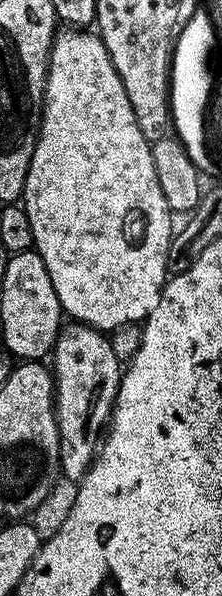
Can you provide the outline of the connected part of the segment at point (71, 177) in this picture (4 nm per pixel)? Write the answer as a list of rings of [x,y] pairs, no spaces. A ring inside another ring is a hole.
[[[66,27],[63,30],[63,33],[62,30],[55,32],[54,42],[50,45],[46,90],[42,96],[42,122],[38,125],[38,138],[32,151],[20,204],[28,215],[28,223],[32,223],[33,252],[38,253],[40,259],[44,259],[44,267],[48,267],[48,275],[52,279],[52,287],[56,287],[56,299],[60,299],[63,314],[75,322],[91,325],[94,329],[113,331],[116,327],[124,327],[124,323],[145,322],[146,316],[160,303],[162,289],[168,280],[166,264],[172,236],[172,214],[168,207],[168,199],[164,199],[164,191],[160,191],[156,167],[152,167],[152,143],[144,139],[144,131],[140,131],[136,123],[132,103],[128,103],[128,91],[124,91],[124,83],[120,83],[120,75],[116,75],[116,67],[112,67],[112,59],[108,59],[108,51],[102,38],[97,32],[86,29]]]

